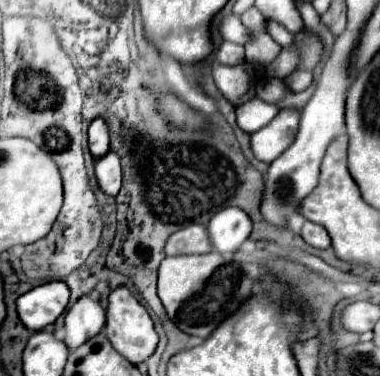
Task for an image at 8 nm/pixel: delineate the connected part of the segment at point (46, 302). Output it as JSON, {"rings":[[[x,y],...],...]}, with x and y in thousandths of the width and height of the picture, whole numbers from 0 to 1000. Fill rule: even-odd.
{"rings":[[[166,747],[113,753],[45,795],[45,832],[76,880],[108,880],[150,854],[182,806],[182,769]]]}

